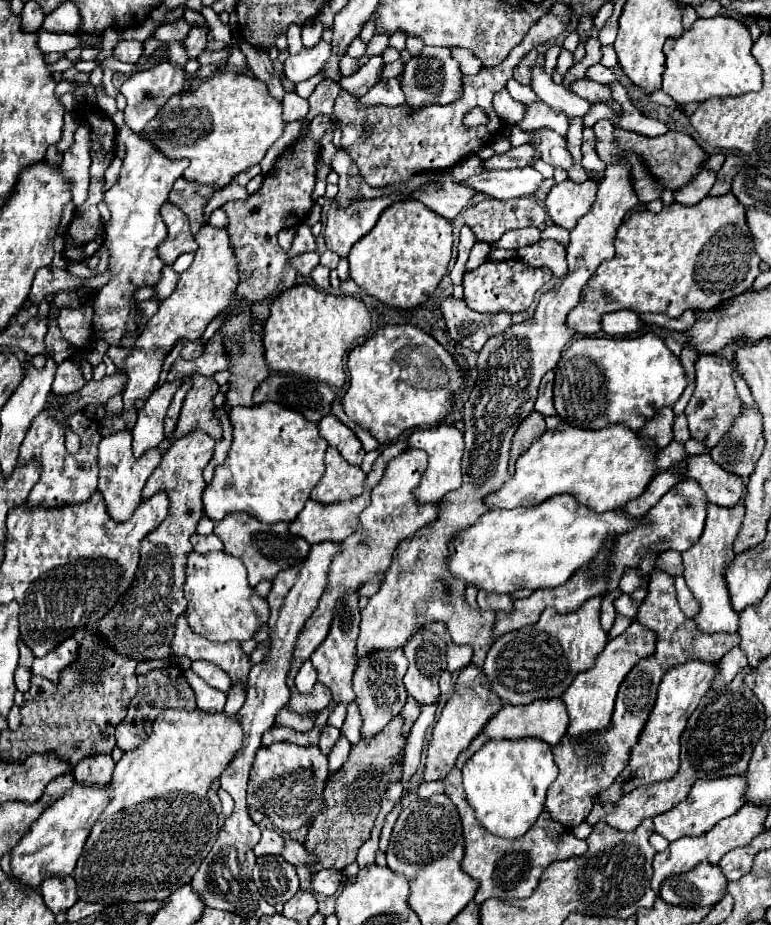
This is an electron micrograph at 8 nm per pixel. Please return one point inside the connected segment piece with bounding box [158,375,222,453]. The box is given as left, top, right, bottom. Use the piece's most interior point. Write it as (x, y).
(196, 413)

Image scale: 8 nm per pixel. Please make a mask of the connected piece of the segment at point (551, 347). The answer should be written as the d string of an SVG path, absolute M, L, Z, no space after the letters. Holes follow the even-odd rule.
M628 163L608 165L606 177L598 185L598 197L596 197L596 203L592 205L592 211L588 211L588 215L580 217L578 225L570 233L570 243L566 247L568 273L562 279L558 279L556 285L550 291L546 291L540 297L540 303L538 303L532 319L526 319L524 323L512 325L504 333L494 335L492 339L488 339L488 343L478 353L478 359L476 359L478 377L476 377L476 383L470 391L468 401L464 403L464 423L466 423L464 441L466 441L466 449L464 449L464 457L462 457L462 475L464 475L462 487L444 495L440 515L434 523L426 525L414 537L404 539L396 547L392 567L388 569L388 575L384 577L384 583L382 583L380 591L376 595L372 595L366 609L362 609L360 635L358 635L358 643L356 643L356 657L358 659L362 659L364 655L368 655L372 651L382 651L382 649L384 651L394 651L394 649L402 647L410 639L410 635L418 631L418 627L422 627L426 623L432 623L432 621L442 621L442 623L446 623L448 633L450 633L450 637L456 645L470 645L474 649L472 663L476 667L482 667L484 657L486 657L486 653L492 645L492 629L494 629L496 615L494 615L494 611L474 611L474 609L468 607L468 603L464 599L464 583L460 583L460 579L452 579L452 575L448 575L448 545L450 545L452 537L458 531L462 531L464 527L472 527L472 523L476 523L476 519L480 515L490 511L490 507L484 507L484 499L492 491L498 491L504 485L504 481L510 479L506 467L508 467L508 451L510 451L510 443L512 443L512 437L516 433L516 427L534 411L534 403L536 403L536 395L538 395L538 387L540 387L542 377L550 369L556 367L562 349L576 335L574 331L570 331L566 327L566 315L576 307L582 287L594 275L598 265L604 259L612 259L616 231L618 231L624 215L628 211L632 211L636 205L638 205L638 197L632 189L632 183L630 183L630 165ZM442 581L444 581L444 585L450 587L450 595L446 593Z

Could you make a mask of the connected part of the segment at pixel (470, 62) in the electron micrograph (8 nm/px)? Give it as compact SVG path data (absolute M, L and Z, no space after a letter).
M454 47L454 49L452 49L452 55L454 55L454 59L460 63L460 69L462 69L464 75L476 75L476 73L484 67L482 61L480 61L472 51L468 51L468 49Z

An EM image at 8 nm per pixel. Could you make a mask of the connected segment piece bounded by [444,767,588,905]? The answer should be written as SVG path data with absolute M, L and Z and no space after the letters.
M454 767L446 775L444 785L446 785L446 795L458 807L458 813L460 813L460 819L462 819L464 839L466 839L466 853L464 853L462 869L480 883L478 893L474 897L474 901L478 905L482 905L486 899L492 899L492 897L500 897L500 899L530 897L532 891L536 889L538 881L540 881L540 875L544 873L544 869L550 863L570 859L570 857L580 857L588 851L586 841L576 839L570 827L564 827L562 823L556 823L546 811L542 811L542 815L538 817L534 827L524 837L518 837L518 839L496 837L478 823L478 819L474 815L474 809L470 807L470 803L464 795L460 769Z

